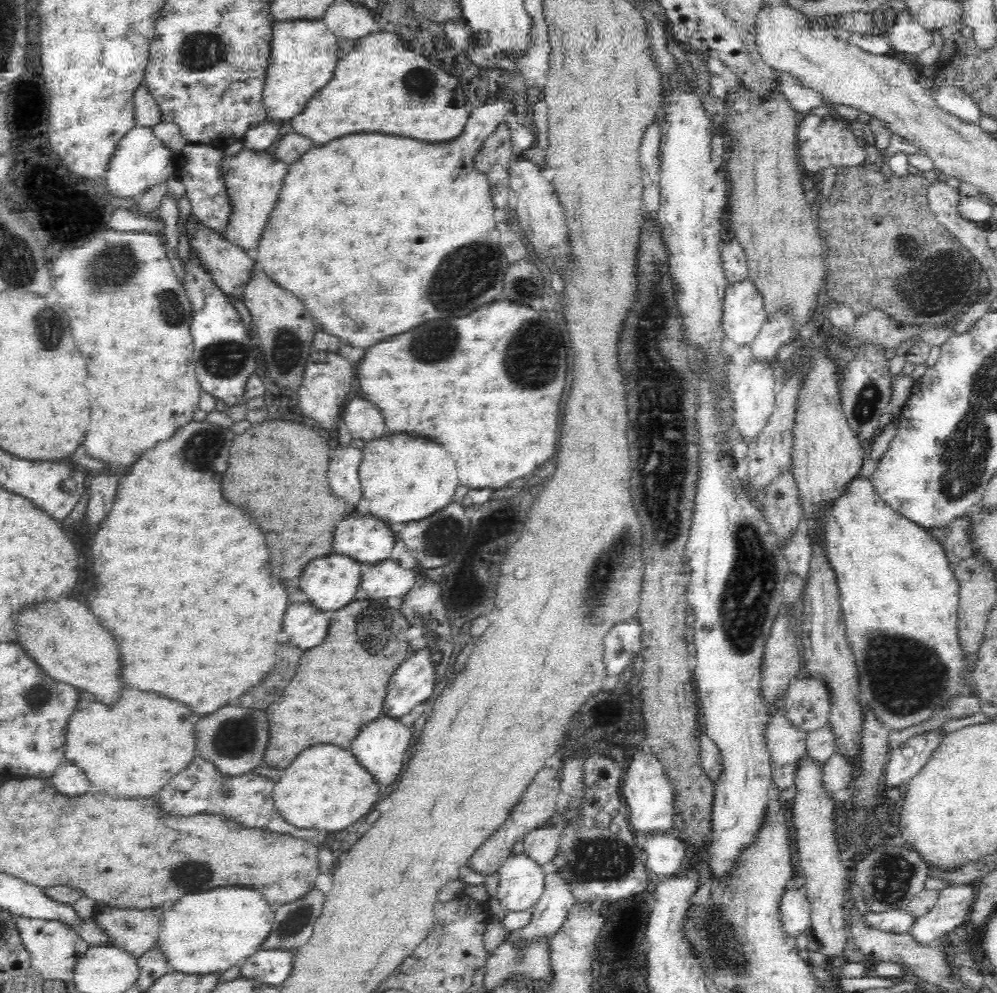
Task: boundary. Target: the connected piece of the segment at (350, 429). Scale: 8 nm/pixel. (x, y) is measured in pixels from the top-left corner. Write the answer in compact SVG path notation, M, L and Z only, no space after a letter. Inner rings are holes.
M355 394L347 404L343 414L344 432L352 438L360 438L365 443L381 440L386 434L386 420L380 410L369 400Z

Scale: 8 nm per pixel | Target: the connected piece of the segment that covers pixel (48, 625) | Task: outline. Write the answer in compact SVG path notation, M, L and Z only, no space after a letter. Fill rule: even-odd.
M56 598L38 604L26 604L14 612L14 640L8 636L8 641L18 645L44 674L61 683L71 684L74 688L82 688L96 695L102 704L112 704L120 686L118 680L118 646L112 636L98 624L86 604L70 598Z

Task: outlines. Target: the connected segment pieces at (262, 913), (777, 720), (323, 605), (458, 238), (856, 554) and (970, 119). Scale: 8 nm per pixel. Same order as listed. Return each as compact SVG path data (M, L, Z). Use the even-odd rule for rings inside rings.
M216 888L194 896L182 896L161 911L159 946L175 971L185 975L220 975L240 965L262 948L274 924L274 908L268 908L267 900L253 889Z
M782 708L769 721L765 736L773 767L803 760L807 754L807 733L792 728L785 719Z
M338 554L316 558L304 566L304 570L298 578L298 588L300 588L300 592L304 592L308 596L310 604L314 608L329 615L352 602L352 596L356 592L361 577L359 566L360 563L356 560L352 560L348 556L338 556Z
M502 94L488 96L486 103L471 111L468 124L460 138L452 140L446 146L440 146L446 150L442 158L432 158L432 146L422 144L418 140L404 140L404 138L392 138L392 136L380 136L380 134L353 134L344 136L338 140L332 140L326 146L318 146L320 150L310 150L304 154L300 162L289 166L288 176L283 180L276 206L268 218L268 224L262 232L260 242L254 251L255 261L262 266L264 276L276 282L280 288L292 292L300 304L312 314L316 320L318 329L328 334L338 336L343 345L352 348L365 348L366 350L388 336L396 336L400 332L408 332L414 326L434 320L434 318L462 318L472 314L484 304L490 304L496 300L498 294L504 292L504 276L510 266L500 244L501 232L496 229L494 221L493 200L488 179L480 172L473 169L471 158L473 152L481 145L481 142L494 132L497 126L509 120L516 112L518 104L514 102L518 97Z
M861 477L826 514L825 533L830 561L836 571L846 636L860 671L861 699L891 732L920 726L946 710L960 696L976 694L975 665L965 651L958 627L960 581L944 545L927 529L890 508L875 492L870 480Z
M944 87L932 90L938 105L967 124L976 124L980 120L979 106L963 91L956 87Z

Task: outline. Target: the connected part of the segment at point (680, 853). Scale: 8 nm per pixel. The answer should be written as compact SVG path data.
M677 832L650 836L642 846L646 852L646 866L653 876L677 876L691 857L684 837Z

